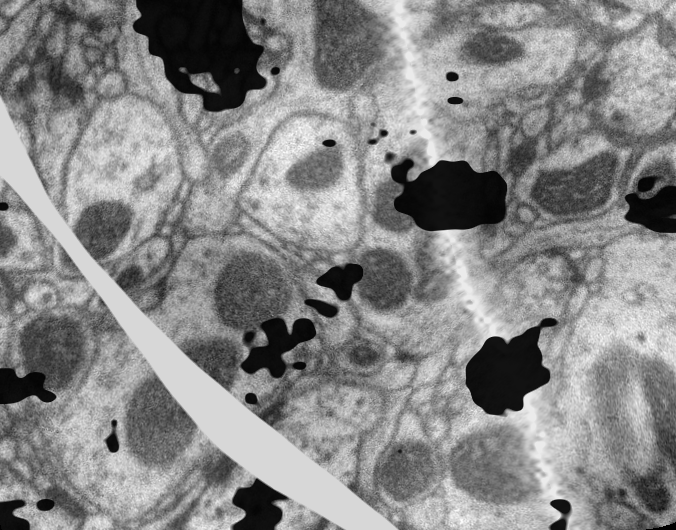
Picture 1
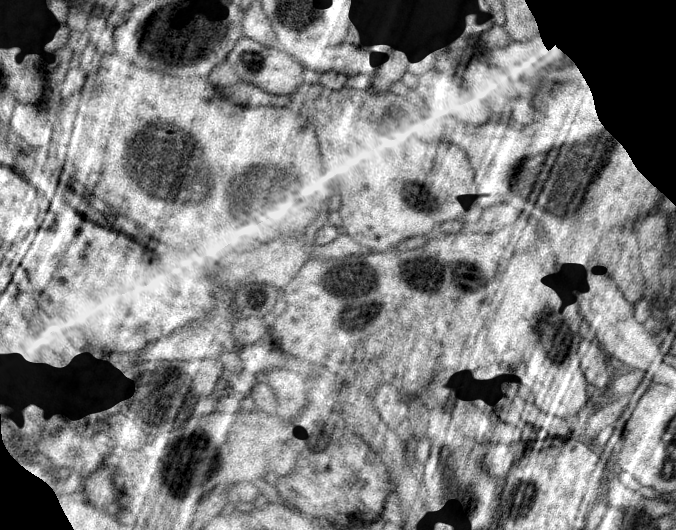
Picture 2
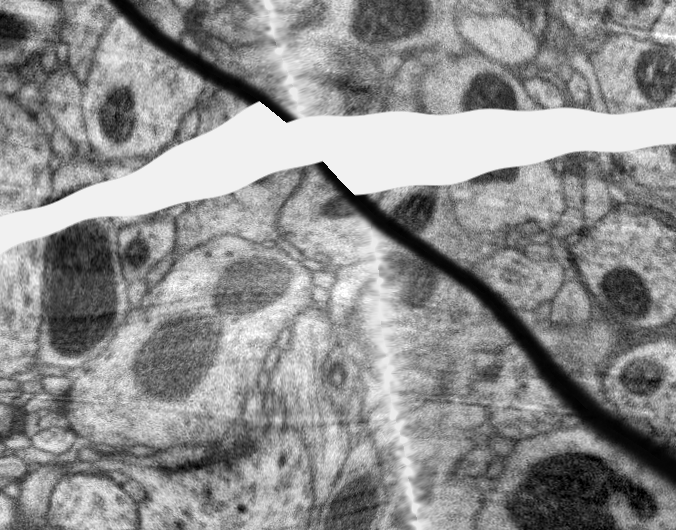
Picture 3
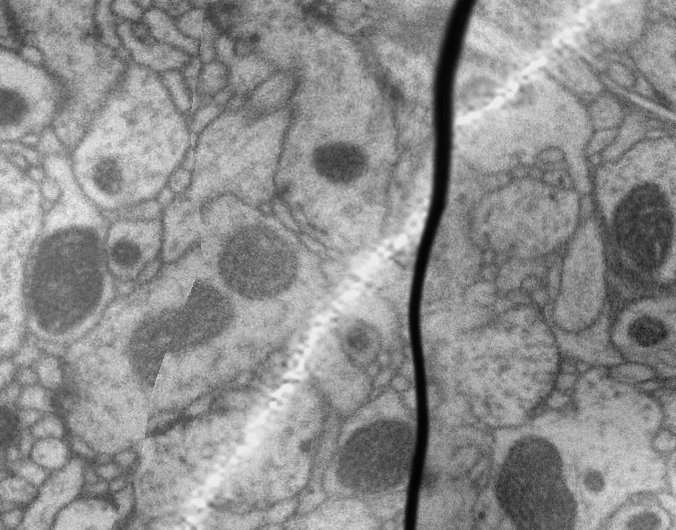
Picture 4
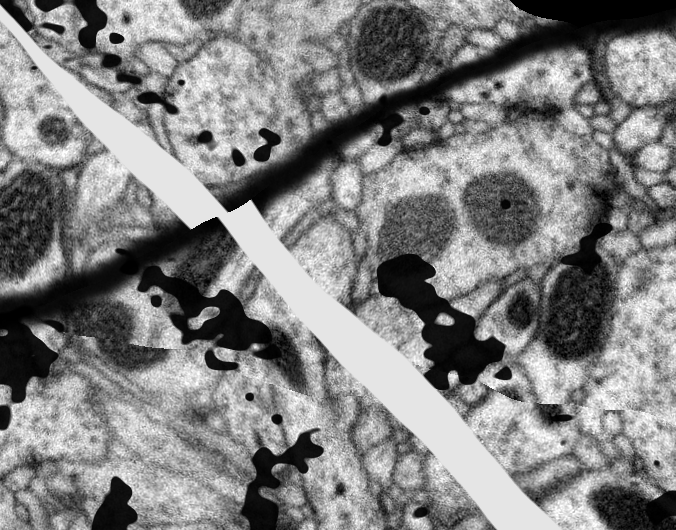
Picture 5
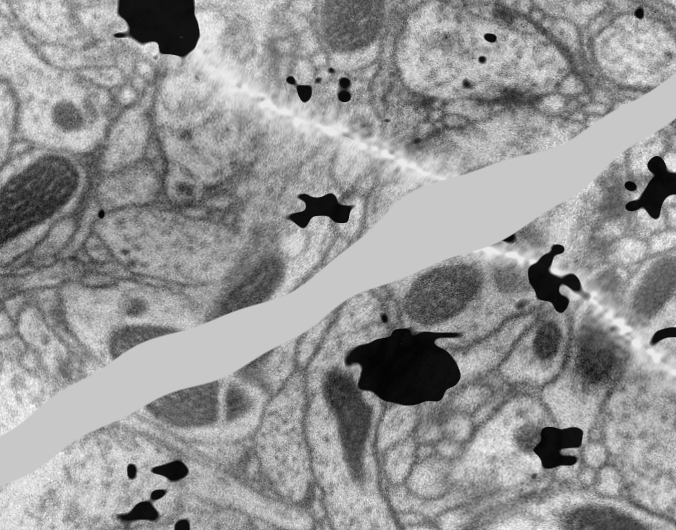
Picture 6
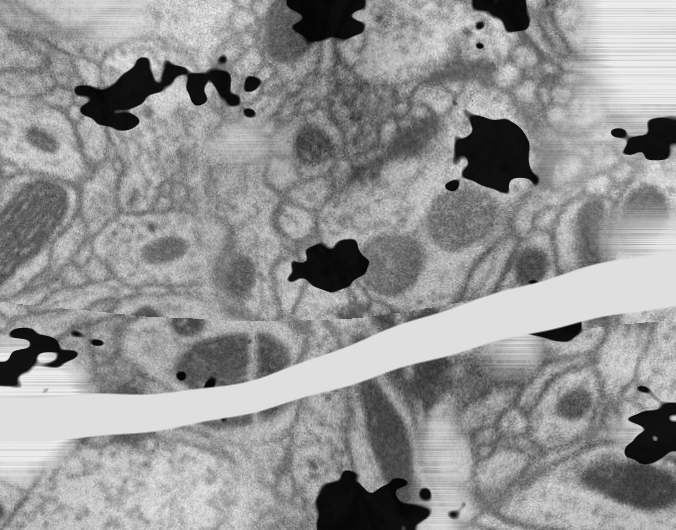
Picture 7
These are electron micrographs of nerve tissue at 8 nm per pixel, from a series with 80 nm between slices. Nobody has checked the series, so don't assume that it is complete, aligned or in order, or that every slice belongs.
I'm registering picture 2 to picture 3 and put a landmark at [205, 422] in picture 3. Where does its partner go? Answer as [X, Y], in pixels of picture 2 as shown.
[146, 223]

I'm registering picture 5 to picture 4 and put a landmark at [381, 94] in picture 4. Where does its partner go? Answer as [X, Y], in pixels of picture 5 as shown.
[279, 408]

